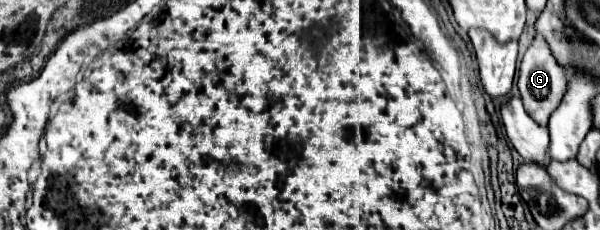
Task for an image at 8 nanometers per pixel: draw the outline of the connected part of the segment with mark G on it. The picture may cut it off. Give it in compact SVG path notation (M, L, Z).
M535 35L531 47L527 49L521 67L519 67L519 91L521 91L521 99L523 105L527 109L527 113L539 123L539 125L547 125L551 113L557 109L557 105L561 103L563 95L567 89L567 77L565 77L565 69L555 61L547 41L543 41L543 37Z

